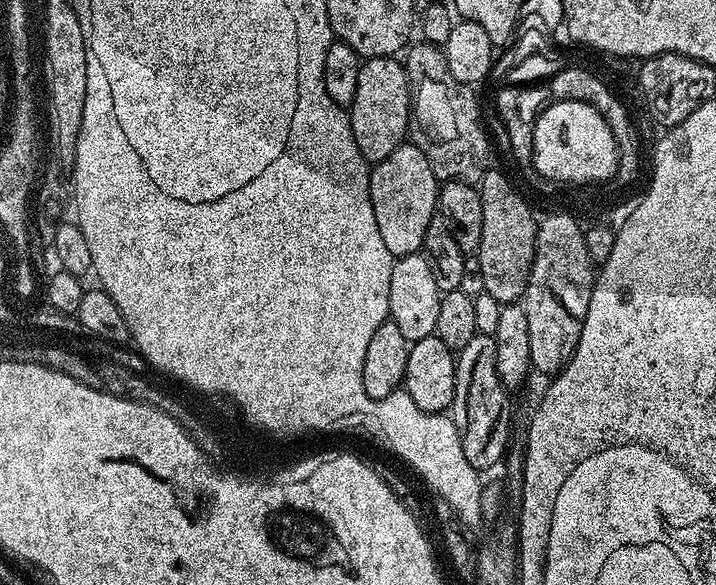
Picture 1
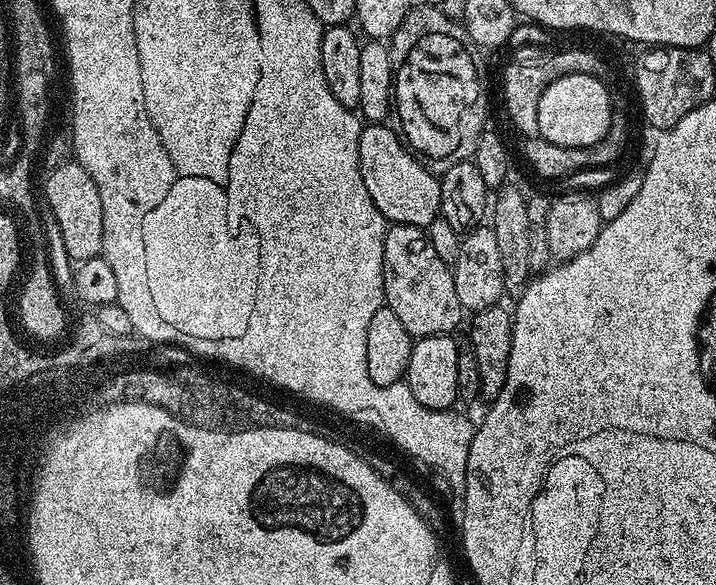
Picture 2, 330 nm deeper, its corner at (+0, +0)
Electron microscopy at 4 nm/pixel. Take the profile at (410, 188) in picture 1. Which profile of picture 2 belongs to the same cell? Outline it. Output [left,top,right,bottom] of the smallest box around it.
[358,122,440,229]

